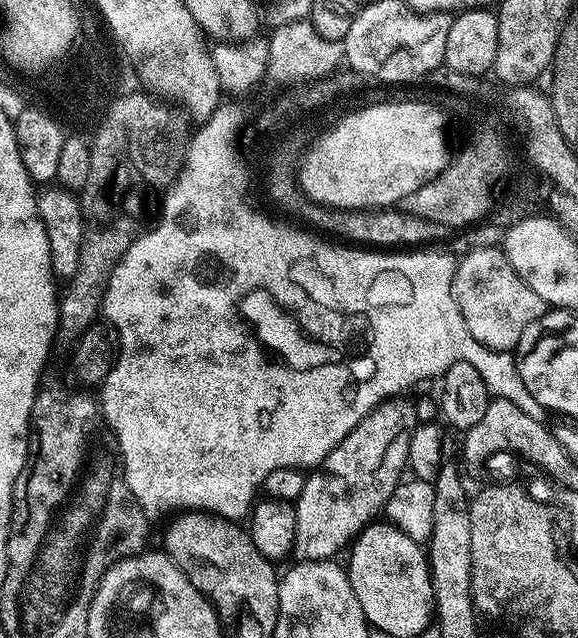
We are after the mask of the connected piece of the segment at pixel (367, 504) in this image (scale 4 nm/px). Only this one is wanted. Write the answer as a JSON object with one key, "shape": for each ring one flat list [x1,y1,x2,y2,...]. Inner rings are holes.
{"shape":[[393,398,379,404,374,411,329,454,322,465,324,476,309,475,302,487,302,492,294,501,296,517,294,518,294,544,291,555,297,561,302,560,332,560,335,552,343,553,359,536,360,532,373,523,385,511,388,499,394,494,396,487,402,481,400,471,405,471,410,450,410,438,417,426,416,409,404,398]]}

